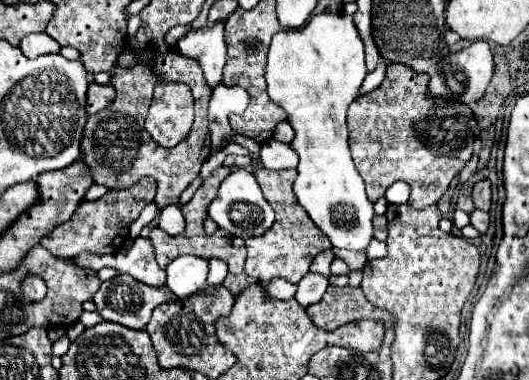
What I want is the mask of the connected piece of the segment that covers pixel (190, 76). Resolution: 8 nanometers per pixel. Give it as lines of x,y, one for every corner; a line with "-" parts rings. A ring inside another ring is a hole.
169,50
155,60
137,62
131,68
115,66
111,74
111,86
115,88
115,100
95,116
87,118
83,138
81,138
81,156
89,166
93,180
107,188
129,188
139,178
151,176
159,184
159,196
155,198
157,206
163,208
167,204
177,204
181,192
197,178
201,164
211,156
209,148
209,130
207,130
207,106
211,98
211,90
207,88
207,80
203,80
203,72
195,60
179,56
179,52
-
161,74
169,74
169,82
183,82
191,88
195,98
195,122
189,136
179,142
175,148
163,148
155,144
155,140
145,130
147,110
153,98
153,88
159,82

